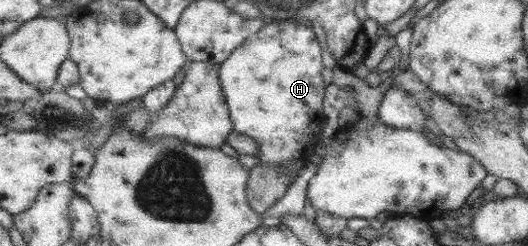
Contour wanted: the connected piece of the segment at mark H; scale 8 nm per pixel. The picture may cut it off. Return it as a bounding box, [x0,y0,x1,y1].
[221,20,329,177]

